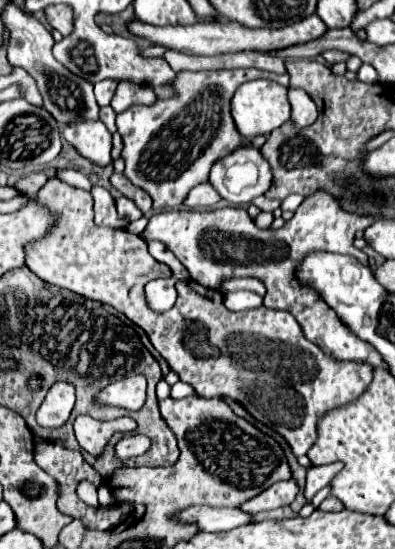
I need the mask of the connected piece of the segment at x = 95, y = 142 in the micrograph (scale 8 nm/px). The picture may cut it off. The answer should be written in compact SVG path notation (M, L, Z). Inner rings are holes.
M76 120L62 128L62 136L68 144L72 144L84 158L96 162L98 166L106 166L112 162L112 134L100 120Z

